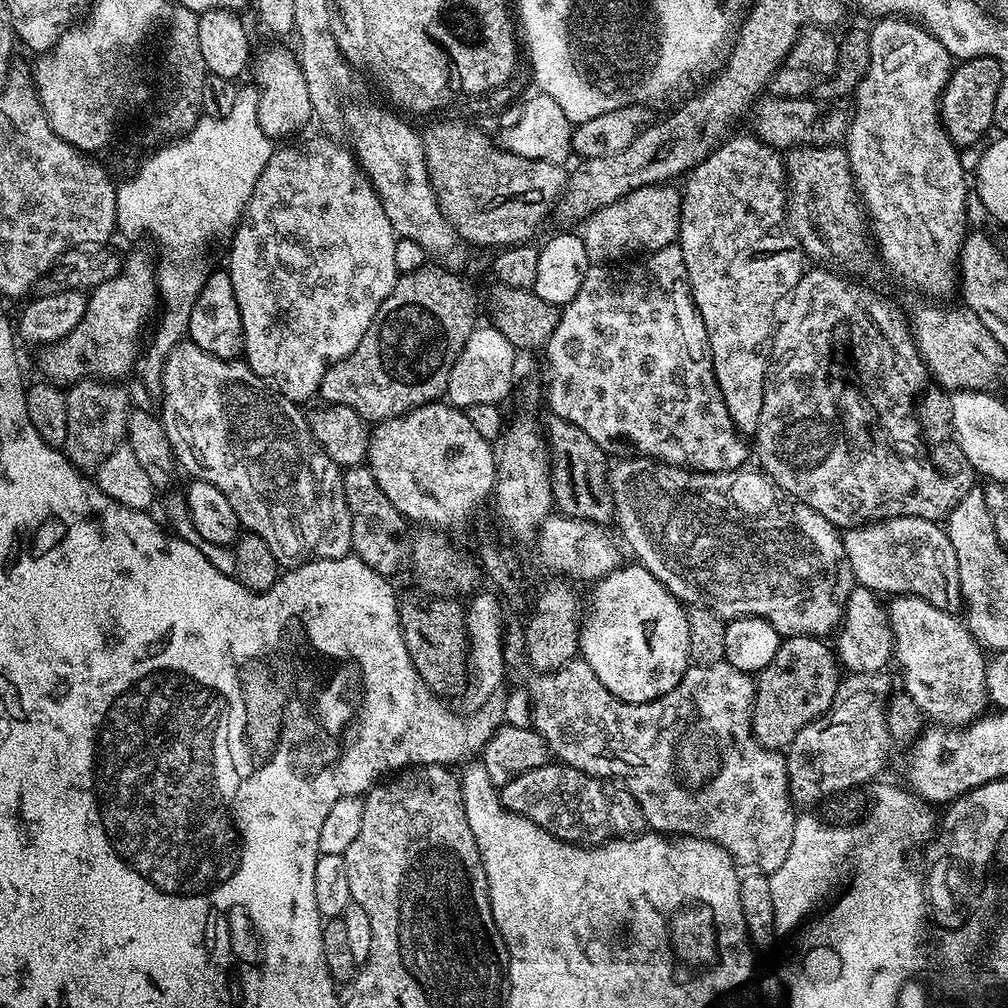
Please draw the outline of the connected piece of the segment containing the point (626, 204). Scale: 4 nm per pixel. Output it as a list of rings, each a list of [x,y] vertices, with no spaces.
[[[651,184],[634,190],[618,202],[610,202],[610,206],[602,206],[602,210],[583,221],[584,230],[579,233],[589,261],[596,266],[624,262],[639,257],[636,256],[639,252],[651,254],[677,243],[681,197],[681,193],[668,184]]]

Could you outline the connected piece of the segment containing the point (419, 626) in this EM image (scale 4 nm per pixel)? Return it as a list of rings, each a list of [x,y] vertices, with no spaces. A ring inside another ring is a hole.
[[[413,590],[399,597],[400,629],[406,642],[406,650],[418,670],[420,679],[437,694],[459,693],[468,676],[466,647],[468,643],[465,624],[465,605],[459,599],[429,596],[421,590]]]

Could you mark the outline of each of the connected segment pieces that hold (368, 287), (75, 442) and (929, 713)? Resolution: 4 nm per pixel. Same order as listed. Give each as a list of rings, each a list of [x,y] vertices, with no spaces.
[[[328,138],[332,140],[308,140],[305,144],[292,144],[289,148],[277,147],[272,153],[270,162],[266,162],[266,170],[262,170],[262,174],[258,178],[258,182],[254,186],[254,194],[250,198],[250,202],[244,207],[244,214],[240,217],[232,236],[232,249],[228,252],[228,265],[226,271],[230,282],[234,286],[234,298],[238,298],[238,310],[242,314],[242,330],[244,331],[244,354],[243,359],[254,370],[254,374],[261,376],[263,380],[271,382],[278,389],[279,395],[286,397],[288,400],[295,400],[297,402],[305,402],[311,396],[315,397],[320,390],[320,383],[322,382],[323,375],[326,374],[328,368],[338,363],[339,360],[344,360],[348,355],[358,346],[361,342],[362,336],[366,333],[367,327],[370,326],[371,320],[378,314],[379,307],[386,298],[390,297],[391,291],[394,290],[398,273],[395,266],[394,246],[397,242],[397,234],[390,226],[390,218],[386,218],[386,210],[382,210],[382,202],[377,198],[376,191],[372,189],[372,183],[365,175],[363,168],[358,163],[353,149],[351,147],[342,145],[336,141],[336,138]]]
[[[85,378],[77,380],[67,389],[66,442],[62,451],[75,468],[95,470],[102,462],[106,462],[106,458],[110,458],[110,454],[114,454],[116,448],[125,443],[128,435],[130,403],[128,404],[128,392],[122,385],[123,383],[113,382],[107,378]]]
[[[894,596],[891,601],[892,602],[889,602],[887,607],[888,621],[892,626],[893,657],[895,663],[898,662],[899,666],[902,667],[902,678],[904,680],[904,684],[902,684],[903,691],[913,698],[914,704],[922,710],[929,721],[932,721],[941,727],[964,727],[965,725],[972,723],[973,720],[979,719],[980,716],[987,711],[986,706],[989,707],[990,704],[988,692],[984,683],[987,659],[984,650],[970,634],[967,623],[961,617],[960,619],[956,617],[956,614],[952,613],[949,609],[936,607],[929,600],[918,598],[917,596]]]

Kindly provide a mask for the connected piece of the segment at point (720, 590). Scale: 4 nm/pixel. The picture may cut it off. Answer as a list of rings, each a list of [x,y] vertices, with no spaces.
[[[632,454],[629,460],[620,460],[611,465],[608,473],[608,487],[612,493],[615,527],[620,527],[626,543],[632,547],[637,561],[643,564],[658,582],[662,582],[671,596],[676,597],[685,606],[706,607],[723,618],[758,616],[788,636],[827,637],[839,629],[848,607],[848,596],[854,587],[852,568],[848,565],[846,550],[841,533],[835,524],[829,522],[801,500],[783,492],[763,471],[751,472],[751,467],[738,468],[734,472],[692,472],[689,468],[679,468],[673,464],[664,464],[661,460],[651,459],[643,454]]]

